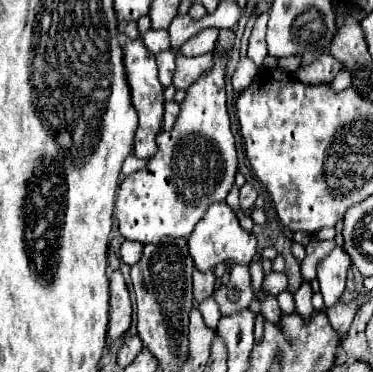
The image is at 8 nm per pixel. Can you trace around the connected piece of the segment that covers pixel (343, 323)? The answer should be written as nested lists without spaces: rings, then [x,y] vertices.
[[[353,300],[353,302],[349,302],[349,304],[337,302],[333,308],[327,310],[327,318],[329,318],[329,322],[331,322],[333,328],[335,328],[335,332],[337,332],[341,338],[345,336],[345,332],[349,330],[349,326],[351,326],[351,322],[353,322],[355,308],[357,308],[357,304],[355,304],[355,300]]]

